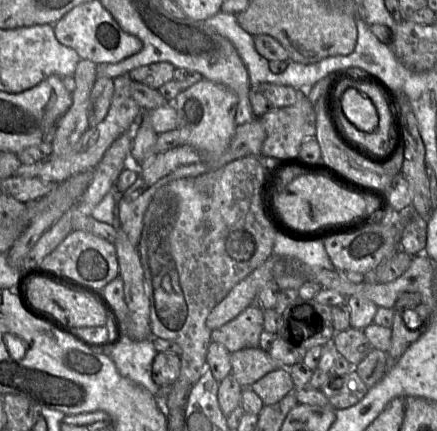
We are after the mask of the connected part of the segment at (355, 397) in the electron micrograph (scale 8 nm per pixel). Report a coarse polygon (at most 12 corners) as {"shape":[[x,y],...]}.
{"shape":[[353,370],[320,390],[339,410],[357,404],[368,387]]}

